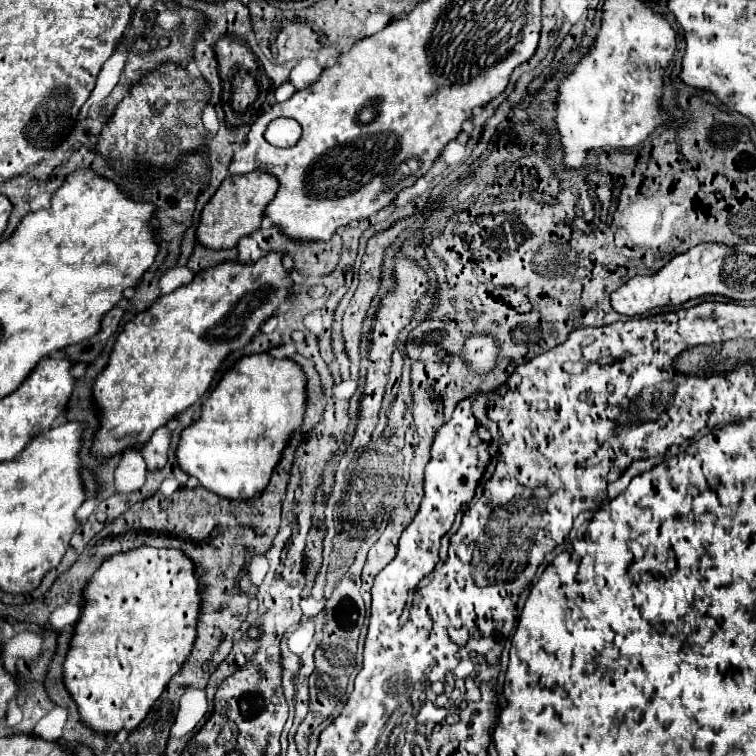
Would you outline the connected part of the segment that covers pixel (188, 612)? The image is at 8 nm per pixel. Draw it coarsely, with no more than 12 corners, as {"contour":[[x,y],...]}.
{"contour":[[182,550],[104,560],[64,686],[94,732],[134,730],[192,652]]}

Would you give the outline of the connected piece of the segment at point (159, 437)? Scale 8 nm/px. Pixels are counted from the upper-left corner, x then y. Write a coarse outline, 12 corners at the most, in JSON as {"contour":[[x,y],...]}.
{"contour":[[164,426],[142,446],[150,472],[166,466],[170,430]]}

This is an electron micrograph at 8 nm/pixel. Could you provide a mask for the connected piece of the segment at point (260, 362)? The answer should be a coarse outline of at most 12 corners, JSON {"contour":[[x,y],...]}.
{"contour":[[242,356],[182,430],[178,468],[254,498],[302,424],[306,376]]}

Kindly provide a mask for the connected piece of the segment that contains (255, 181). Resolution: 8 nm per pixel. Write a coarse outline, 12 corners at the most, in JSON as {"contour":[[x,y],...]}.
{"contour":[[260,170],[228,176],[200,214],[196,242],[232,248],[258,230],[278,190]]}

